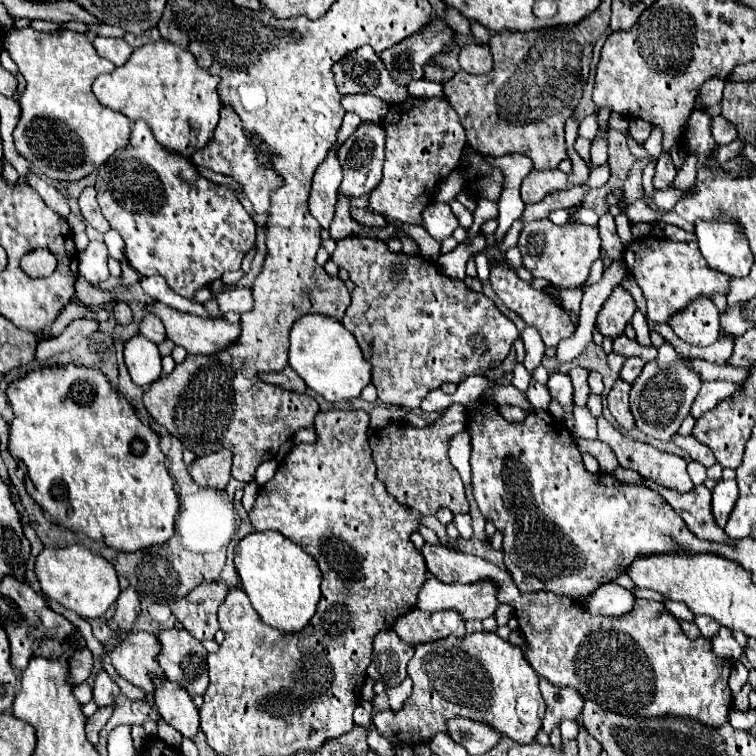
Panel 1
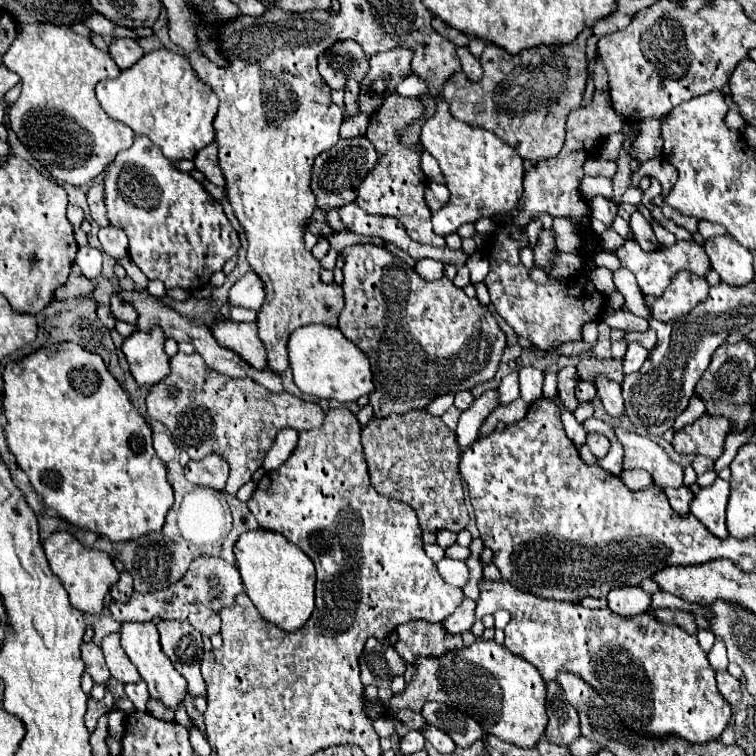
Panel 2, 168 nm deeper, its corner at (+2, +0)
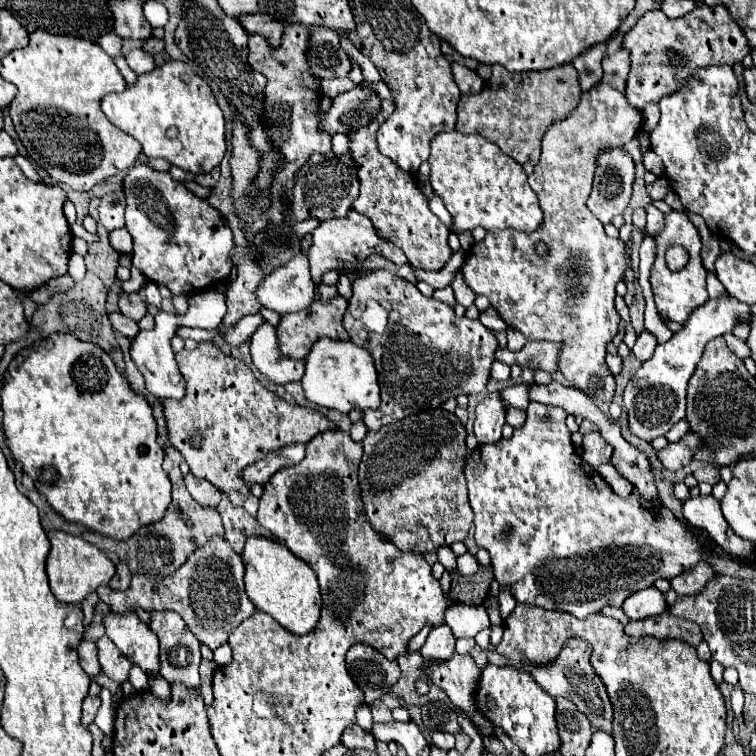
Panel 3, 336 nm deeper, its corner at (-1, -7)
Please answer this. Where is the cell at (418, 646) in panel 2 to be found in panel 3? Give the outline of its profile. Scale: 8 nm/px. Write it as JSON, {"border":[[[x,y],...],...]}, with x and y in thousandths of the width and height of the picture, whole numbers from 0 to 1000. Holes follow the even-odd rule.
{"border":[[[599,866],[594,874],[562,880],[567,898],[581,906],[599,933],[620,946],[628,962],[642,972],[652,975],[655,962],[628,935],[628,909],[634,901],[634,885],[620,866]]]}

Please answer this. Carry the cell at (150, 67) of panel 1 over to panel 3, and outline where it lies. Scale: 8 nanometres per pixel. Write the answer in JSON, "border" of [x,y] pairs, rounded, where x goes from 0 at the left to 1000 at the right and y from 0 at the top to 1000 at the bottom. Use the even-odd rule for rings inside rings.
{"border":[[[224,81],[194,99],[184,99],[181,110],[171,112],[163,123],[139,126],[134,144],[152,168],[187,189],[197,210],[213,208],[255,231],[290,221],[300,202],[295,147],[274,107],[242,81]]]}

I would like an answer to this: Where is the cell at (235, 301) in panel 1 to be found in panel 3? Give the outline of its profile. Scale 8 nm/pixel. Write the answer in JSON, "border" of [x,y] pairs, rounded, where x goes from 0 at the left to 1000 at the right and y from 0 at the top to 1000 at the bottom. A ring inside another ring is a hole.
{"border":[[[393,335],[380,351],[358,358],[340,382],[340,393],[348,406],[372,417],[406,409],[417,396],[417,374],[411,388],[409,345],[401,335]]]}

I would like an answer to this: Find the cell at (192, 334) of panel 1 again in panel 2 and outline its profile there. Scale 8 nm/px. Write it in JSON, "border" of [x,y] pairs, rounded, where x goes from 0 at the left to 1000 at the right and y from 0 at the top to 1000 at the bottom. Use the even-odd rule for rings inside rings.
{"border":[[[294,423],[275,429],[275,437],[286,447],[286,452],[307,466],[312,466],[323,479],[331,484],[349,489],[352,487],[352,468],[349,458],[339,442],[336,426],[310,426]]]}

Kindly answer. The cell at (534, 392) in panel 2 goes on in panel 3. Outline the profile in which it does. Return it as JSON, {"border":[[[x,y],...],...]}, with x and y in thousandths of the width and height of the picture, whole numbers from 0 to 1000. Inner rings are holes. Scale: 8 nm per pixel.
{"border":[[[676,509],[660,517],[660,522],[668,528],[668,538],[684,538],[684,541],[697,541],[700,536],[700,509]]]}

